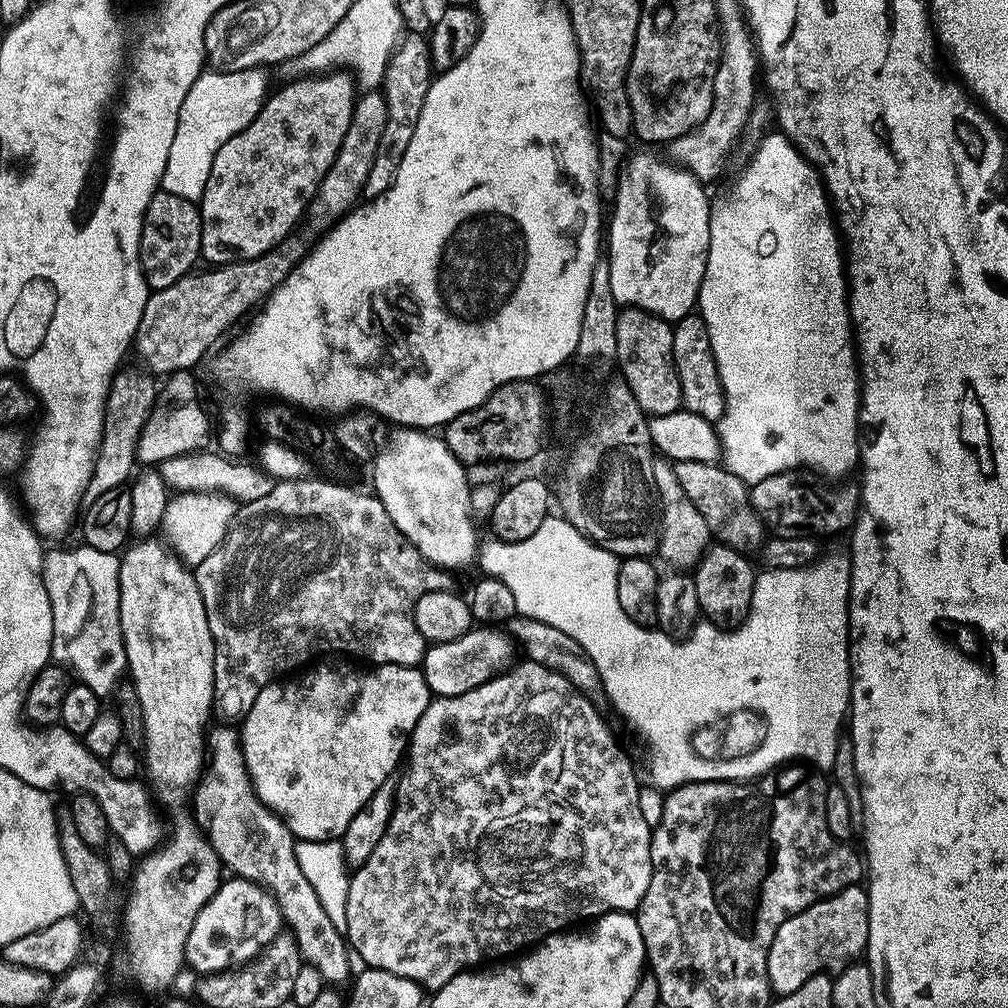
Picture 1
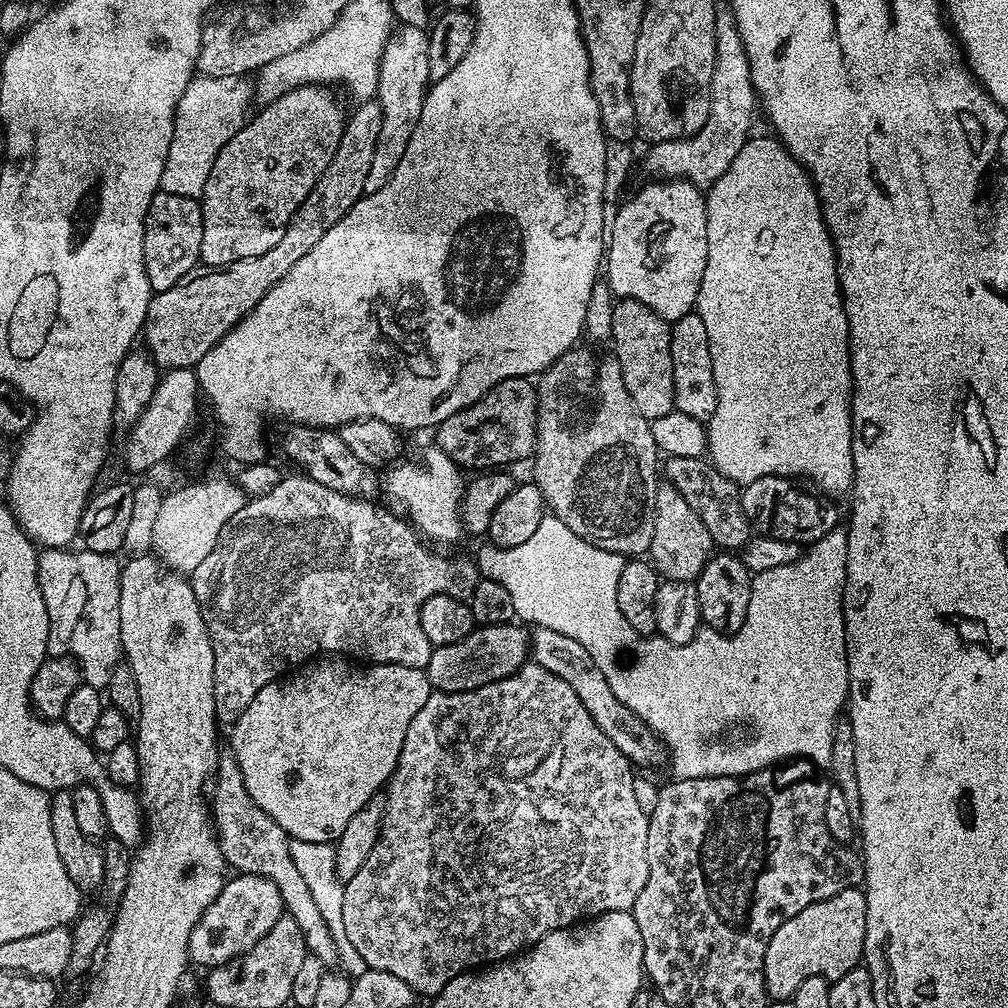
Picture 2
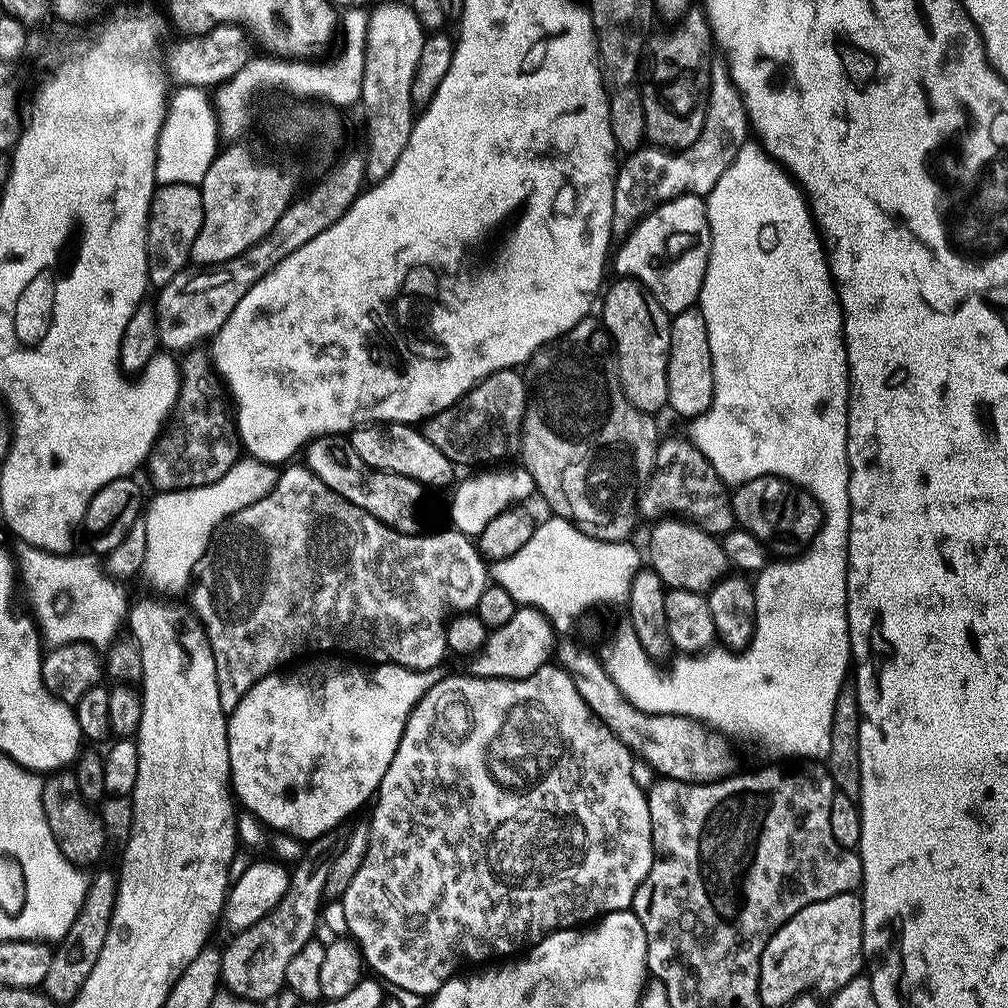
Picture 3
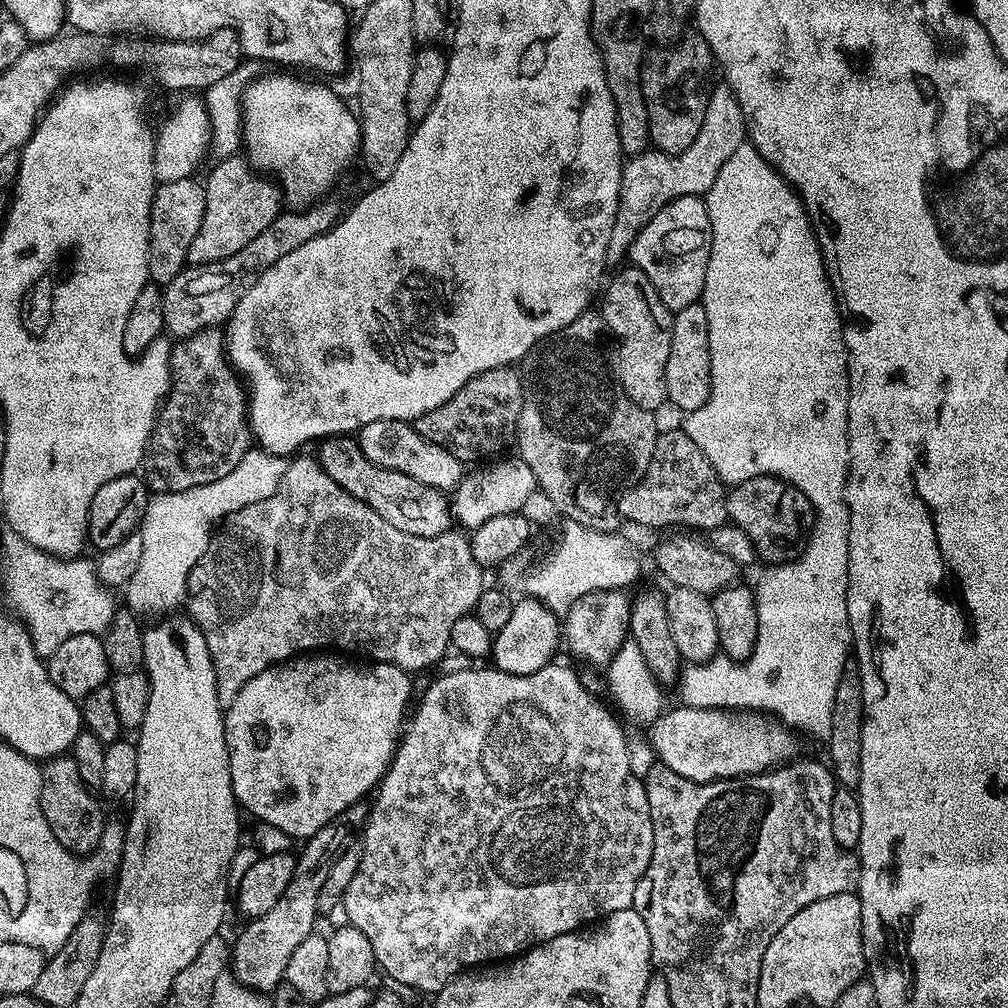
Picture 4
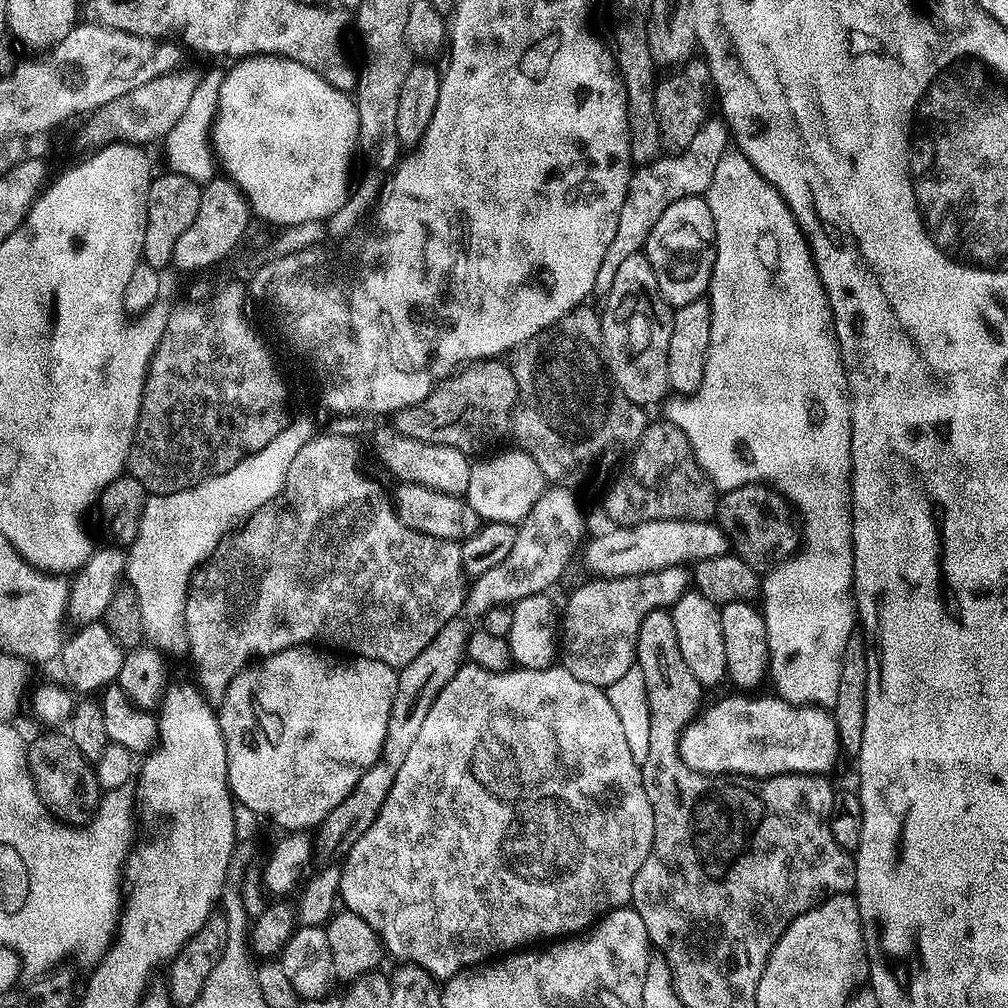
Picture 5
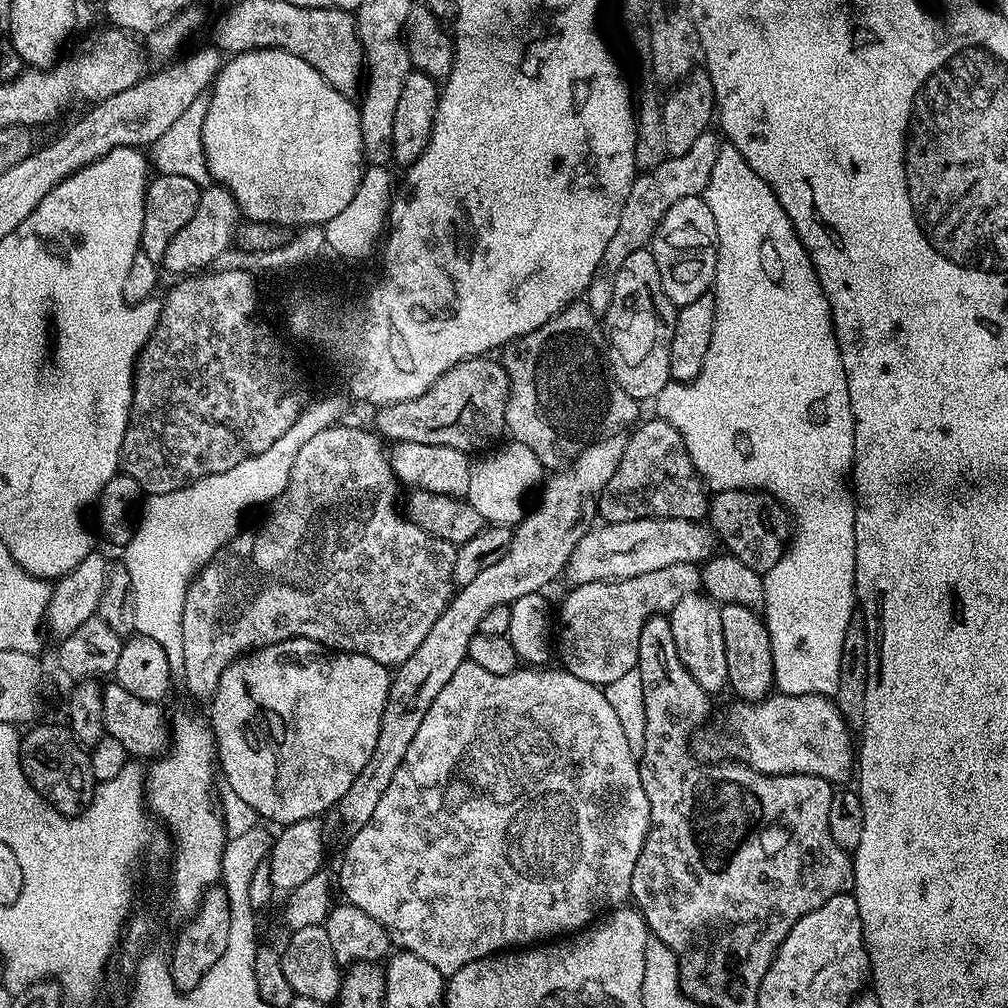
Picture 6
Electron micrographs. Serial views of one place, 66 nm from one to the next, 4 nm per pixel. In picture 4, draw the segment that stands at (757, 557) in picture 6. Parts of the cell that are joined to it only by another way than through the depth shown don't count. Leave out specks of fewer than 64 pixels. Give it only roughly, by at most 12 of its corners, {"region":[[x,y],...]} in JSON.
{"region":[[777,476],[728,492],[728,518],[768,566],[800,559],[806,494]]}

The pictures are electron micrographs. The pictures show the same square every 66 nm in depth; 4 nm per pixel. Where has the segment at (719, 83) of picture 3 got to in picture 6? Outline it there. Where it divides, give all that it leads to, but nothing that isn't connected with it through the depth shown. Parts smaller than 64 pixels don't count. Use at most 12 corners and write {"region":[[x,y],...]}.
{"region":[[721,137],[641,171],[614,234],[618,260],[651,241],[671,204],[712,183]]}

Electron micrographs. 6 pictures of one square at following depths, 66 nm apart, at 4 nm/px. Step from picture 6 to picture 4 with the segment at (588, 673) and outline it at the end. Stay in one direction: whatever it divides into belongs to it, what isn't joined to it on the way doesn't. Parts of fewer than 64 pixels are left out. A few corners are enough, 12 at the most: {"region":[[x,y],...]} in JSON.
{"region":[[621,589],[576,599],[562,620],[568,648],[606,666],[629,639]]}

